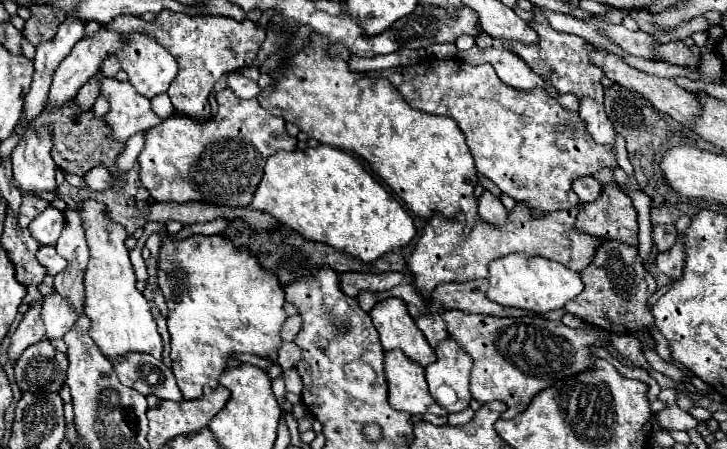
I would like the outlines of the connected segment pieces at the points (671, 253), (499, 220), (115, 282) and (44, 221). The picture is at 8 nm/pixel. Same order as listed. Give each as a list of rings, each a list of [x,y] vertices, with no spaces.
[[[677,241],[669,251],[657,255],[655,269],[665,273],[669,279],[681,277],[681,273],[683,273],[683,245],[681,245],[681,241]]]
[[[485,191],[479,197],[479,217],[481,217],[481,221],[485,221],[489,225],[503,227],[507,221],[507,209],[503,207],[503,203],[495,195]]]
[[[85,201],[79,211],[89,239],[91,259],[85,269],[85,313],[91,319],[91,339],[107,359],[117,359],[127,353],[149,353],[162,359],[163,341],[151,313],[149,301],[135,287],[135,273],[125,247],[127,231],[105,217],[105,207],[97,201]]]
[[[47,207],[47,211],[43,211],[39,217],[35,217],[29,225],[31,235],[41,243],[41,245],[55,245],[59,235],[61,235],[61,227],[65,225],[65,217],[59,209],[55,207]]]

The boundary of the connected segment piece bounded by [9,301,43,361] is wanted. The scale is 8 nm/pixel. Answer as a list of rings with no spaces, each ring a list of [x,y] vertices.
[[[35,301],[33,307],[25,313],[23,321],[19,323],[17,331],[11,337],[11,347],[9,347],[9,357],[15,361],[29,345],[37,343],[43,339],[43,331],[41,331],[41,301]]]

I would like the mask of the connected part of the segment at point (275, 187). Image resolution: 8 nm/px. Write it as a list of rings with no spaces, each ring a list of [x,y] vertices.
[[[319,145],[305,151],[277,151],[267,159],[265,175],[253,195],[249,207],[269,213],[287,227],[293,227],[301,237],[313,239],[349,253],[363,263],[373,263],[387,251],[405,247],[415,237],[415,223],[401,203],[363,167],[351,153],[335,149],[331,145]]]

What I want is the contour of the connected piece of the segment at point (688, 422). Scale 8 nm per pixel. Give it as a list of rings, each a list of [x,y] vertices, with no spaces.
[[[663,389],[659,393],[659,401],[665,403],[665,409],[655,415],[661,429],[667,429],[667,431],[689,431],[689,429],[697,427],[699,421],[695,417],[691,417],[687,411],[677,407],[677,391],[675,389]]]

